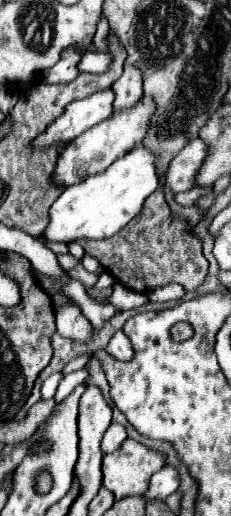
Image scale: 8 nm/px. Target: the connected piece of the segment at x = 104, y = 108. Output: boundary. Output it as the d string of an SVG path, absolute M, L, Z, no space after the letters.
M112 88L72 102L64 110L64 114L52 126L48 126L48 130L44 134L40 134L32 142L32 146L46 148L56 142L70 142L84 130L88 130L88 128L96 126L98 122L106 120L108 116L112 116L112 112L114 112L112 102L114 102Z

